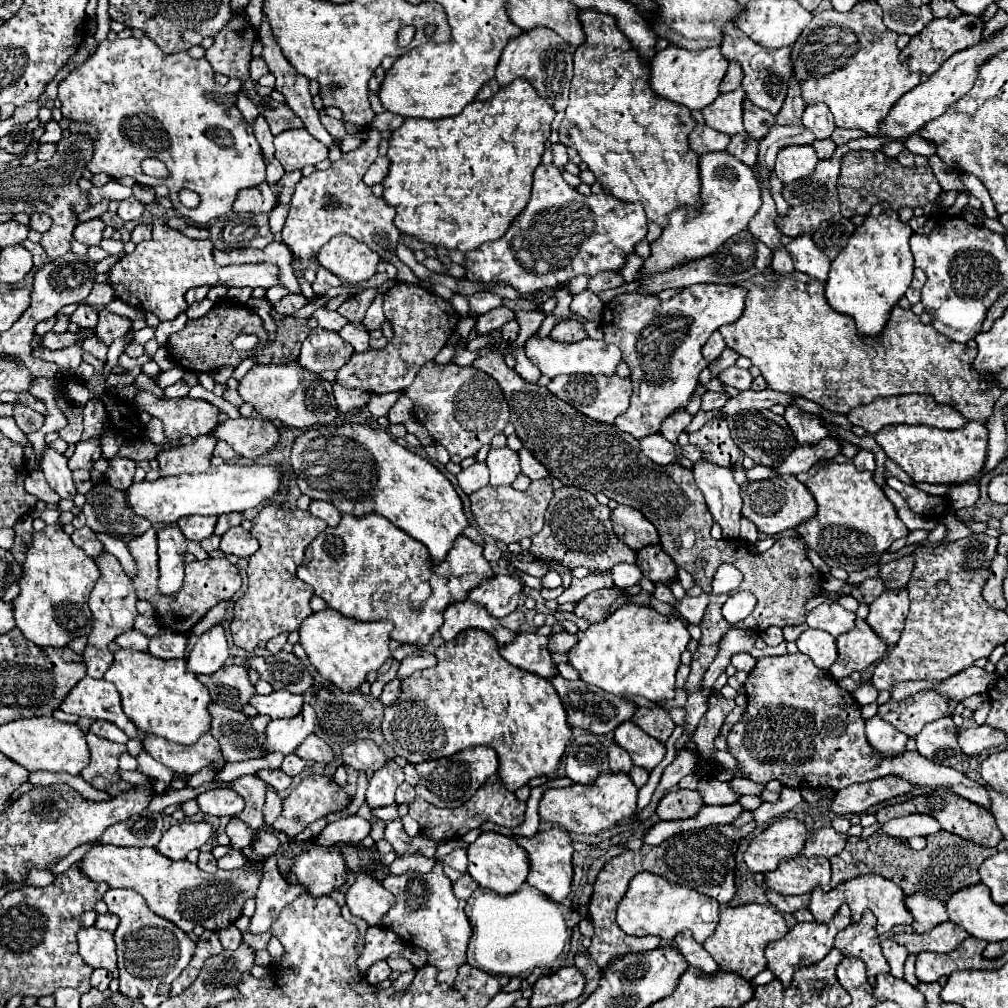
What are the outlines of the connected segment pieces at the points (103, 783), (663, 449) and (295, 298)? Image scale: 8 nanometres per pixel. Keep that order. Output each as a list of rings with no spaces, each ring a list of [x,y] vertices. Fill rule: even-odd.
[[[92,732],[86,734],[86,742],[90,748],[90,764],[82,770],[80,776],[96,790],[108,790],[112,784],[120,782],[118,756],[126,752],[126,746],[94,736]]]
[[[650,434],[646,438],[640,440],[640,446],[642,446],[642,452],[654,462],[654,464],[660,464],[660,466],[666,466],[670,462],[674,462],[676,458],[676,452],[674,452],[674,446],[660,434]]]
[[[288,294],[280,302],[274,304],[274,310],[284,316],[294,316],[304,304],[306,304],[306,298],[302,294]]]

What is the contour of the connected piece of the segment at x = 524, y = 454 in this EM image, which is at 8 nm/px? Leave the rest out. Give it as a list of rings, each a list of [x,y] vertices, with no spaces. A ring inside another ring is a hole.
[[[520,448],[518,450],[518,458],[520,458],[520,468],[522,472],[532,478],[532,480],[538,480],[538,478],[546,478],[550,472],[526,450],[526,448]]]

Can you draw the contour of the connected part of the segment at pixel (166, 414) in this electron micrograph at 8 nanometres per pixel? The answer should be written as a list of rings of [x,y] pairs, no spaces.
[[[138,392],[134,398],[140,410],[148,410],[158,416],[164,424],[164,434],[168,440],[178,442],[186,434],[204,434],[218,424],[218,408],[206,400],[196,398],[156,398],[150,392]]]

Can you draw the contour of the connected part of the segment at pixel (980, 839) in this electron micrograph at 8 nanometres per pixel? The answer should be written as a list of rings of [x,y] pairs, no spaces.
[[[934,790],[930,794],[924,794],[924,796],[918,796],[914,800],[908,800],[908,802],[902,802],[902,804],[894,804],[894,806],[886,806],[882,810],[876,812],[876,820],[880,824],[892,820],[892,818],[898,818],[898,816],[906,816],[906,814],[928,814],[932,818],[936,818],[940,822],[940,826],[946,830],[946,832],[952,832],[952,834],[958,834],[966,840],[972,840],[974,844],[982,844],[982,846],[996,846],[1000,840],[1002,840],[1002,832],[998,832],[998,826],[994,824],[994,816],[984,810],[982,806],[978,804],[970,804],[968,800],[962,800],[960,796],[954,796],[952,792],[946,792],[946,790]]]

